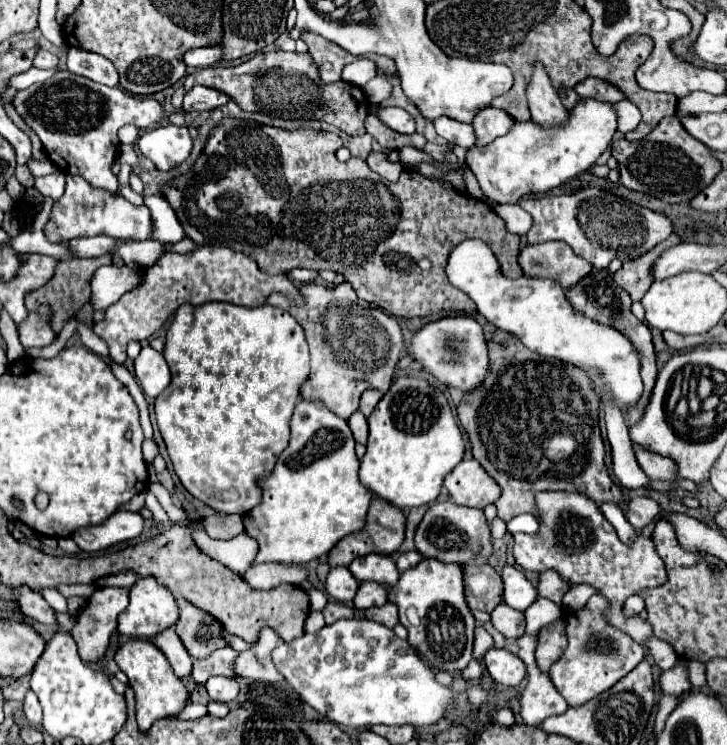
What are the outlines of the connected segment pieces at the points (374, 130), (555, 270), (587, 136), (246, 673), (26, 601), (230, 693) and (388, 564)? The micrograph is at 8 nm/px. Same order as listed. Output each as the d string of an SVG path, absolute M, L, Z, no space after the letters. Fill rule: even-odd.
M367 116L365 120L365 130L367 134L371 134L385 150L395 150L395 148L403 148L403 146L413 146L413 136L407 134L399 134L389 130L381 120L377 120L375 116Z
M565 242L525 246L519 254L519 266L525 276L557 280L563 290L569 290L591 272L591 264L579 258Z
M581 98L569 110L563 126L545 128L531 120L513 122L511 130L505 136L495 138L489 146L467 150L467 164L491 202L515 204L525 194L545 192L595 166L597 158L609 148L615 130L617 114L613 104Z
M271 628L261 630L261 638L251 650L245 650L235 660L235 670L239 676L261 682L281 682L283 674L275 668L271 660L271 652L279 646L279 636Z
M21 586L21 588L15 588L15 598L21 604L21 610L27 618L33 618L33 620L47 624L47 626L57 626L53 608L47 606L47 602L43 602L41 594L33 592L27 586Z
M213 676L213 678L209 678L205 688L207 688L211 700L225 702L225 704L233 702L237 698L237 694L239 694L237 680L235 678L227 678L227 676Z
M367 554L363 558L355 558L349 564L349 570L359 582L375 580L381 584L395 586L395 582L399 580L399 570L391 554Z

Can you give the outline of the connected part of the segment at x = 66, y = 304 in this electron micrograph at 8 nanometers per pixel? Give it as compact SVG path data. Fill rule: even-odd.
M103 254L99 258L83 258L83 260L61 260L57 264L55 276L43 288L37 288L37 290L27 294L27 298L25 298L27 310L37 310L41 304L51 306L51 310L53 310L51 326L53 326L55 334L59 334L61 328L63 328L63 322L67 322L67 318L71 318L71 310L79 312L81 306L89 302L89 296L91 296L91 290L89 290L91 272L97 270L99 266L103 266L103 264L111 264L111 254Z

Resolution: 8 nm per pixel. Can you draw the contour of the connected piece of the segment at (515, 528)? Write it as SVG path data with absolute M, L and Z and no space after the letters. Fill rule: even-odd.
M521 514L521 516L513 518L507 526L509 526L509 532L511 532L511 534L535 534L535 532L537 532L537 528L539 528L539 524L537 524L535 516L531 516L531 514Z

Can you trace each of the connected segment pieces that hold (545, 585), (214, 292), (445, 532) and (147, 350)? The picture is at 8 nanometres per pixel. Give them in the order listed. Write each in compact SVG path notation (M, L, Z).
M547 570L547 572L541 574L541 578L539 578L539 596L549 598L549 600L557 602L557 606L561 606L561 598L567 590L569 590L567 582L563 582L557 572Z
M197 246L189 254L163 254L155 266L141 270L141 284L111 304L105 310L105 318L93 328L95 334L109 344L111 360L119 364L125 362L125 348L131 340L149 340L185 302L194 306L207 302L231 302L255 308L263 306L271 292L283 292L301 302L297 286L287 276L269 276L261 272L247 254L225 246Z
M451 500L433 502L429 506L417 528L415 548L425 558L435 558L441 562L461 562L461 564L467 564L473 558L489 558L493 552L491 532L483 512L477 508L459 506Z
M151 346L141 348L141 354L135 360L135 376L149 398L157 398L171 380L171 372L163 354L153 350Z

